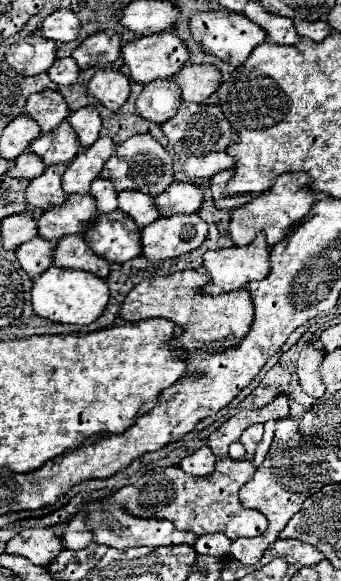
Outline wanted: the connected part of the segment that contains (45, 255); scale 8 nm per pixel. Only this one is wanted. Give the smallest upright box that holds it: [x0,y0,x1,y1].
[16,236,56,278]

